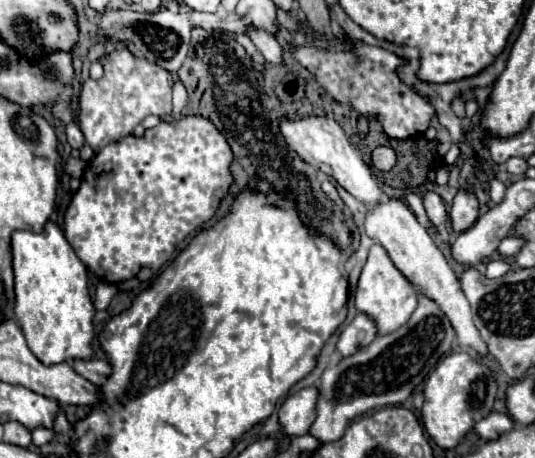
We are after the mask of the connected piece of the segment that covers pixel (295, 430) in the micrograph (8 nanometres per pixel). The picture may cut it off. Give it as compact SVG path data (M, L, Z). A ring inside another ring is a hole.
M316 386L290 394L278 410L282 434L288 438L304 436L312 424L312 418L316 418Z

